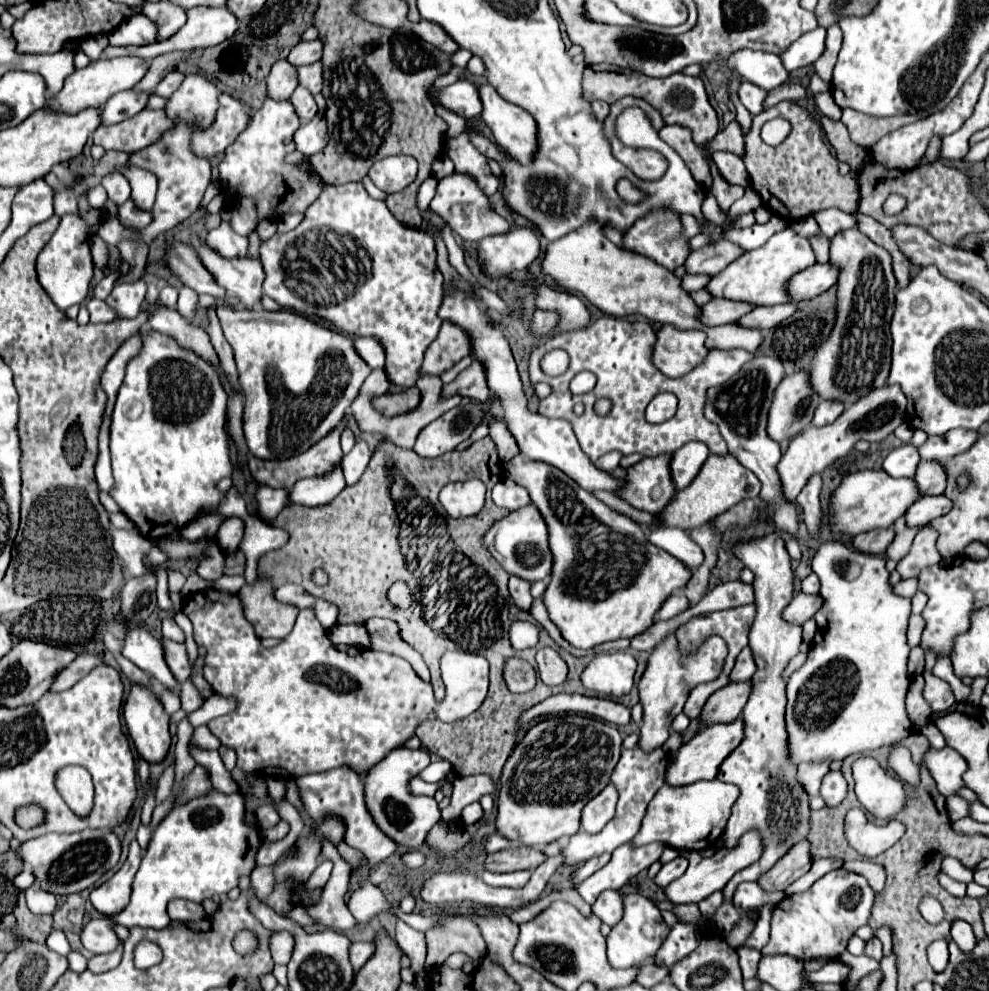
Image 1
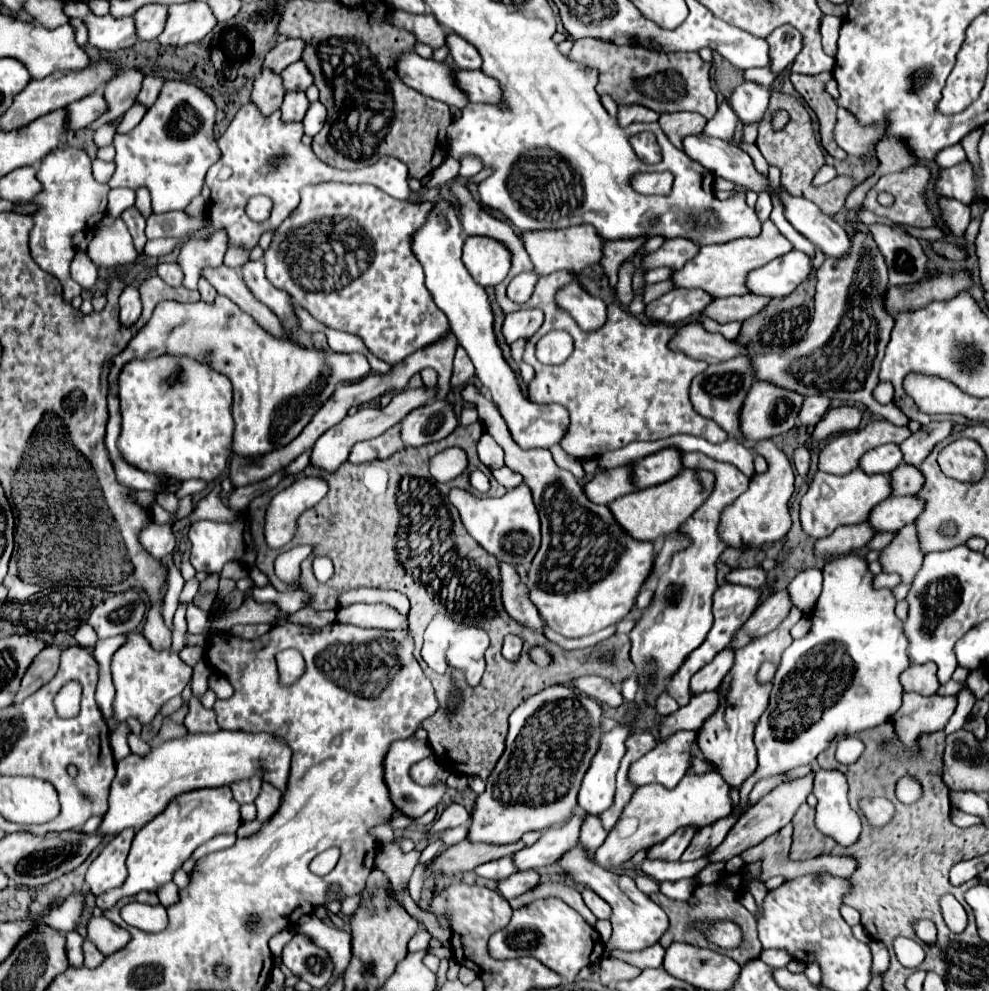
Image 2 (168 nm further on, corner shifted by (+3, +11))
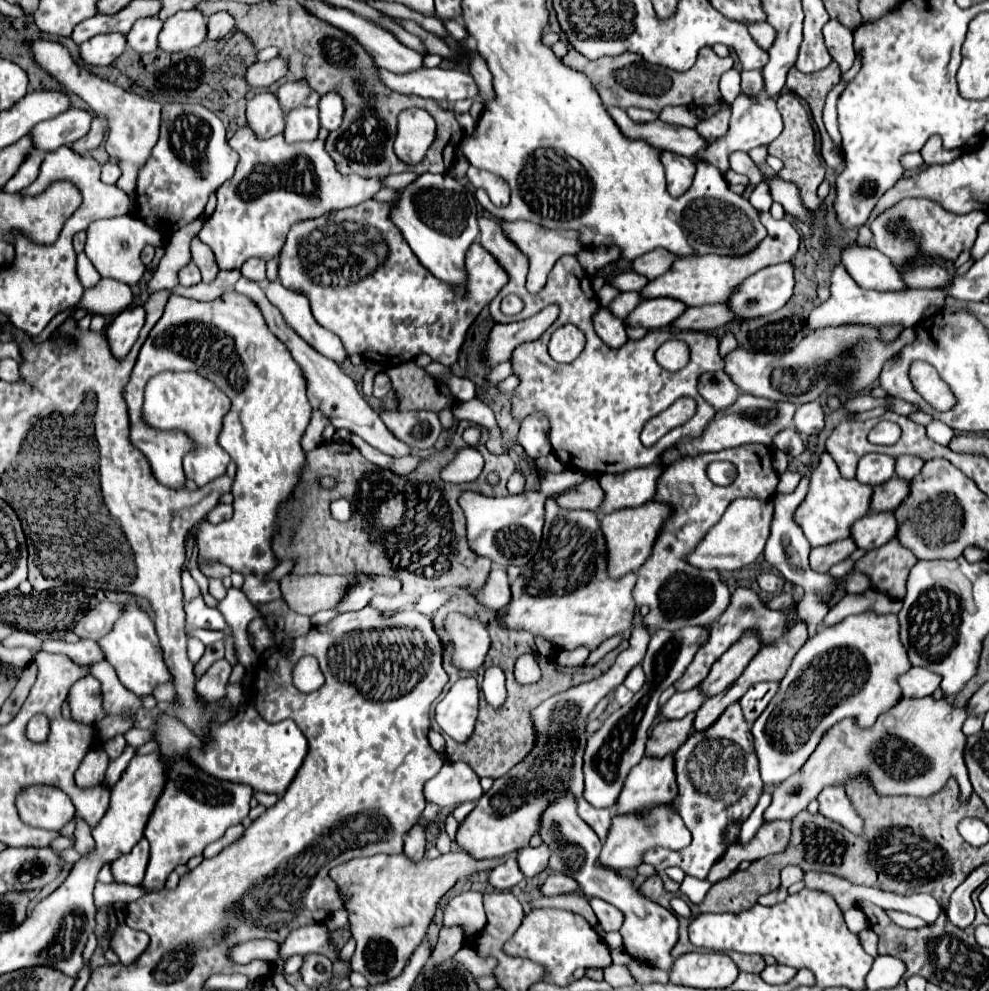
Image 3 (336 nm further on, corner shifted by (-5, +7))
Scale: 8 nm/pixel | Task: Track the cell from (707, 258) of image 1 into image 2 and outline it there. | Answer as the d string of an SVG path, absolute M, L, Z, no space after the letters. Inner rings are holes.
M671 239L671 241L665 241L665 245L655 253L649 253L649 257L643 259L643 265L647 269L655 269L655 267L681 269L687 261L691 261L691 257L695 257L695 253L699 253L699 247L691 245L691 241Z

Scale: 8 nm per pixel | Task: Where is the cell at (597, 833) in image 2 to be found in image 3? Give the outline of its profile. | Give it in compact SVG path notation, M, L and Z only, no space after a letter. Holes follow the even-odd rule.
M583 797L579 799L579 817L599 835L599 839L605 839L607 829L611 825L611 809L595 809L589 805Z

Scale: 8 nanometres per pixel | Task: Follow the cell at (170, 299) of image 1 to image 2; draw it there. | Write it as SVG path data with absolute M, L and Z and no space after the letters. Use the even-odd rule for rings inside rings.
M159 263L157 273L171 287L179 287L181 281L183 281L183 273L181 273L181 269L179 269L177 263Z

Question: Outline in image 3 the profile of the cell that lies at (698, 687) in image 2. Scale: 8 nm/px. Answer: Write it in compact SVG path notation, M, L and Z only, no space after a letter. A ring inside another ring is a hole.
M695 687L691 691L685 693L675 693L663 707L661 707L661 715L665 719L681 719L687 713L695 713L701 705L703 705L705 697L701 695L701 691Z

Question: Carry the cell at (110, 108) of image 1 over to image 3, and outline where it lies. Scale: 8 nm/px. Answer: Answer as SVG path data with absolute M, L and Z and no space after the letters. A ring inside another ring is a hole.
M67 109L65 113L35 125L35 129L29 135L31 135L37 151L49 153L49 151L55 151L63 145L75 143L77 139L87 135L91 119L93 117L89 111Z

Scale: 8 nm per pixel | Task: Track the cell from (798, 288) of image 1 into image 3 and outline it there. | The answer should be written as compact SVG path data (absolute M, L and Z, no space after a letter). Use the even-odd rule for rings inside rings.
M779 263L747 277L733 289L727 307L735 321L769 315L781 309L793 295L793 265Z

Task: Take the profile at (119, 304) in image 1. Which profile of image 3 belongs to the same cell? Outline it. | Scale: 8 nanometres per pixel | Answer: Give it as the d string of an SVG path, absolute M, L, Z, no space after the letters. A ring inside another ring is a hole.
M143 307L125 309L113 319L113 323L107 327L107 333L105 333L113 357L123 359L131 351L133 343L139 337L143 321L145 321Z

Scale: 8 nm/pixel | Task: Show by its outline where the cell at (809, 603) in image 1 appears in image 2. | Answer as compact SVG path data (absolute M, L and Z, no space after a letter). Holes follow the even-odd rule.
M787 591L773 593L763 605L759 605L755 609L755 613L739 629L739 633L735 635L735 641L731 643L731 647L739 649L739 647L747 645L747 641L751 637L759 637L759 635L765 635L765 633L777 629L781 625L781 621L789 615L791 607L793 605L791 605L791 599L787 597Z

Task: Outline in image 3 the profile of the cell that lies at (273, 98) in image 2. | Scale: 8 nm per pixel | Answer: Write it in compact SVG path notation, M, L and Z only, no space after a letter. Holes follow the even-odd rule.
M257 93L247 103L247 125L251 131L255 131L259 139L283 133L285 117L273 93Z

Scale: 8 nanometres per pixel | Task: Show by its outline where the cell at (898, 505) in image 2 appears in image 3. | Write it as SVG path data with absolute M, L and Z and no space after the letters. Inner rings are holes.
M867 513L859 521L855 521L851 529L851 539L857 549L877 549L893 539L897 533L897 523L893 513Z

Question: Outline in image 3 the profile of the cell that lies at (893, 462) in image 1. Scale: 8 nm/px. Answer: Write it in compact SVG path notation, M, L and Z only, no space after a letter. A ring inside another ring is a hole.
M867 453L857 465L857 477L863 485L881 485L895 473L895 459L879 453Z

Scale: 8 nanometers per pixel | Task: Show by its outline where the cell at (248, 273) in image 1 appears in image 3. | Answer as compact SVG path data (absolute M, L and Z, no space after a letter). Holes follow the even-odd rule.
M279 281L269 283L265 289L265 295L269 297L269 301L275 307L279 307L287 325L291 325L297 331L297 335L301 335L315 351L323 353L327 359L331 359L339 365L349 357L343 347L343 341L339 337L335 337L335 333L323 329L313 319L307 297L303 297L301 293L295 293L291 289L285 289Z

